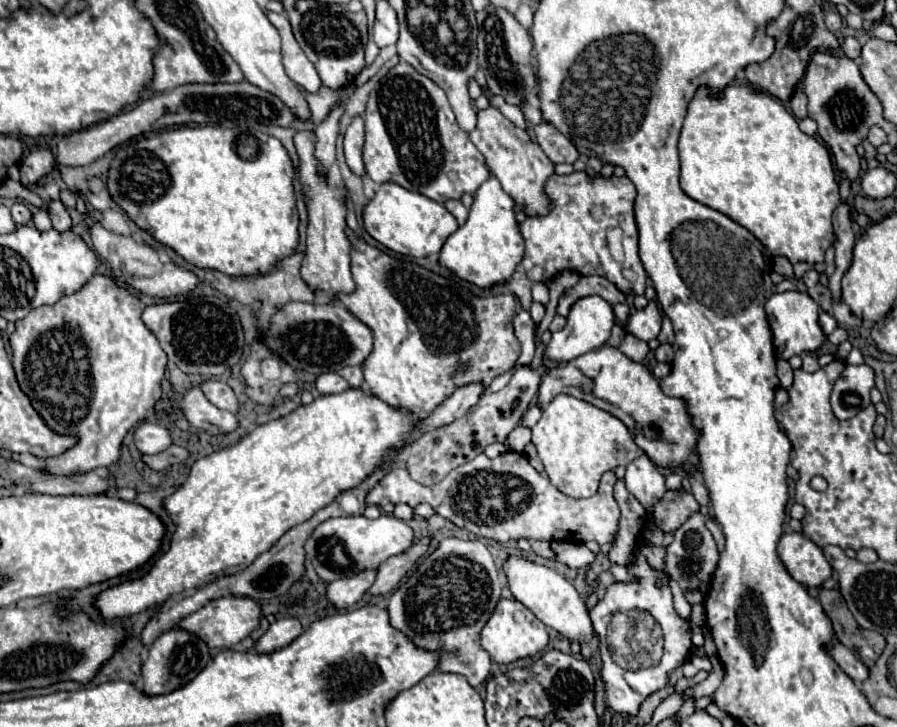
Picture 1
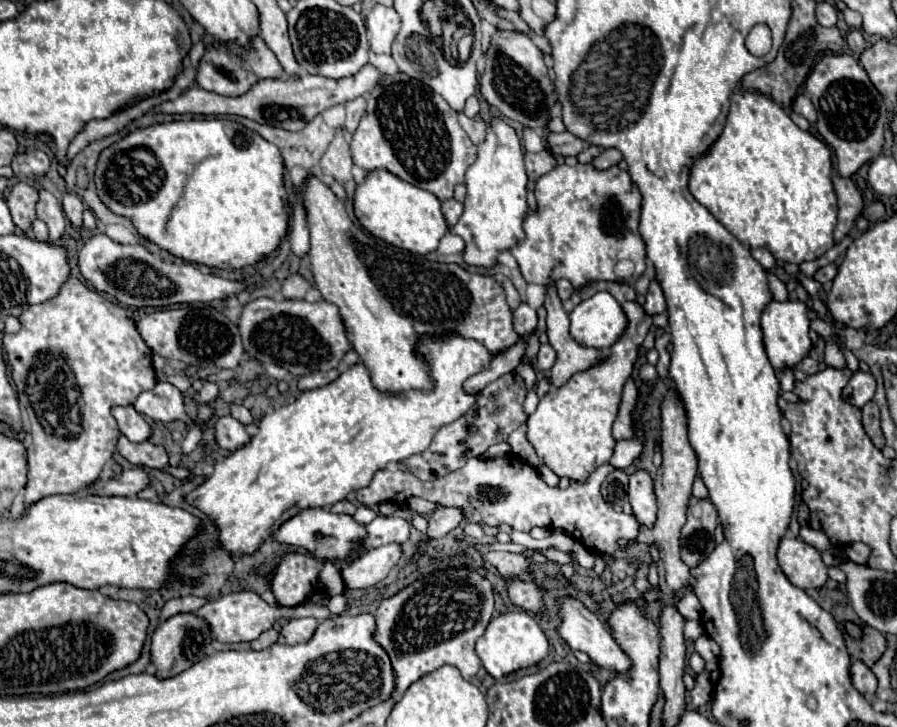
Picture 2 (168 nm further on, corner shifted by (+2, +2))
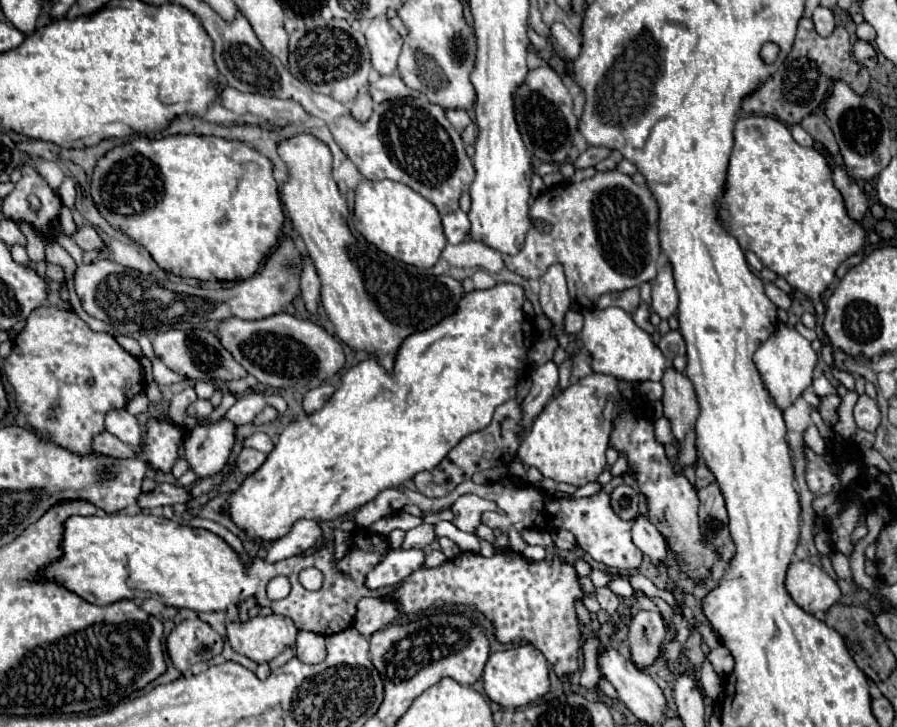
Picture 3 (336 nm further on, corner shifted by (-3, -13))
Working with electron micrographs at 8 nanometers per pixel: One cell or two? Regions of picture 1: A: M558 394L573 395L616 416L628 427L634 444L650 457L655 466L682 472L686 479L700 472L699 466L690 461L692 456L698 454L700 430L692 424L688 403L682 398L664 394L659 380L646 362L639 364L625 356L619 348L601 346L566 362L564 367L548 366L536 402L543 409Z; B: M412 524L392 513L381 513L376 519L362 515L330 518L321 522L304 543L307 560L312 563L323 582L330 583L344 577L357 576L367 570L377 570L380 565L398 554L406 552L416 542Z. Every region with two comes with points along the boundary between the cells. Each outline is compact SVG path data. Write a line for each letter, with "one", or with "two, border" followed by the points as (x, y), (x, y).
A: one
B: one

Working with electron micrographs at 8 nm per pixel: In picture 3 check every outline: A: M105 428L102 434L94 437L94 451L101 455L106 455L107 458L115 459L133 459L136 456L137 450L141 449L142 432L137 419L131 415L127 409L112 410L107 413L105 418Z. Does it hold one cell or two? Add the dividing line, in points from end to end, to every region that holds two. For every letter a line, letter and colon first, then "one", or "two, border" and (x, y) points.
A: two, border (106, 431), (111, 432), (123, 442), (138, 449)

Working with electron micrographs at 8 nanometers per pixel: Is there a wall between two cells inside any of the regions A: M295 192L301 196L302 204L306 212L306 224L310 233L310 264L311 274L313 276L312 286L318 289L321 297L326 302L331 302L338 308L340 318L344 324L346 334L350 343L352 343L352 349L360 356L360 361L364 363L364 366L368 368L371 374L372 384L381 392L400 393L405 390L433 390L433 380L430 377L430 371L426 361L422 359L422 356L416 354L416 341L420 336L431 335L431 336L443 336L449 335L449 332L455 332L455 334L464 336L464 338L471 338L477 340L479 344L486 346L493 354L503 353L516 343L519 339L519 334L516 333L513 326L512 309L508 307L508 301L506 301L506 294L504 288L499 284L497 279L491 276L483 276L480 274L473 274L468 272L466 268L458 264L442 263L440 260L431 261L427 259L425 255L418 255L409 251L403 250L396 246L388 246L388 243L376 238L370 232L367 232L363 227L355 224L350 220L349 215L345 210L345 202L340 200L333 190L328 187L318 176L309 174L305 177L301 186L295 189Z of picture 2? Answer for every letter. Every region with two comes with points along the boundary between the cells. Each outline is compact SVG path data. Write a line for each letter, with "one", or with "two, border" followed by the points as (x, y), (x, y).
A: one

